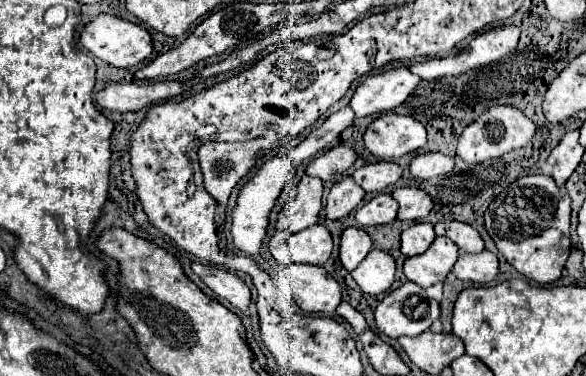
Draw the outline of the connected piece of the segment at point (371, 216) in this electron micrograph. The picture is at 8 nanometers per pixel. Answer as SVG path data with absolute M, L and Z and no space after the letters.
M381 193L381 195L375 195L371 201L367 201L363 207L359 207L355 213L355 219L363 227L393 223L397 217L397 209L399 209L397 201L391 195Z

